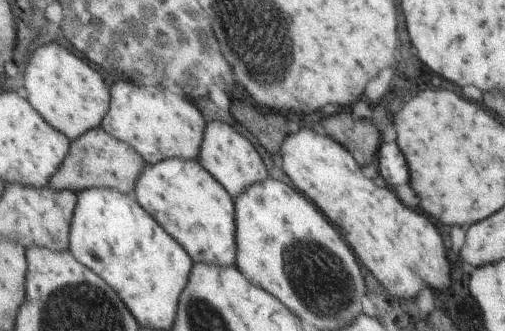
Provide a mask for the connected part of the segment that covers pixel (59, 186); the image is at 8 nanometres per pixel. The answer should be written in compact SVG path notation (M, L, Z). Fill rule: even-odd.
M103 128L89 130L70 142L68 155L49 185L56 192L80 192L89 188L109 188L122 194L133 195L140 175L144 173L144 159L136 148L115 139Z

